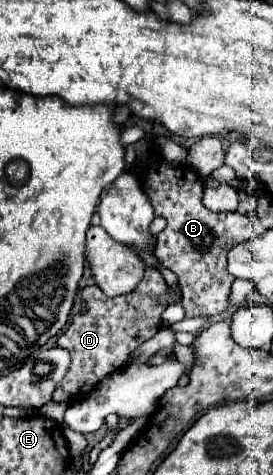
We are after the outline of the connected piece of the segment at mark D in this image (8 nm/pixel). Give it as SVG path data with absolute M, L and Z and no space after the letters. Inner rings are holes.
M146 269L138 287L128 295L108 299L96 285L82 289L84 307L78 315L72 317L72 325L68 325L68 329L56 341L56 347L62 347L70 353L72 363L54 391L54 401L70 403L72 399L86 397L86 393L92 393L104 377L124 367L124 363L128 363L130 359L130 353L138 345L158 333L158 329L162 327L160 315L164 307L156 305L156 299L164 289L166 281L156 269Z

